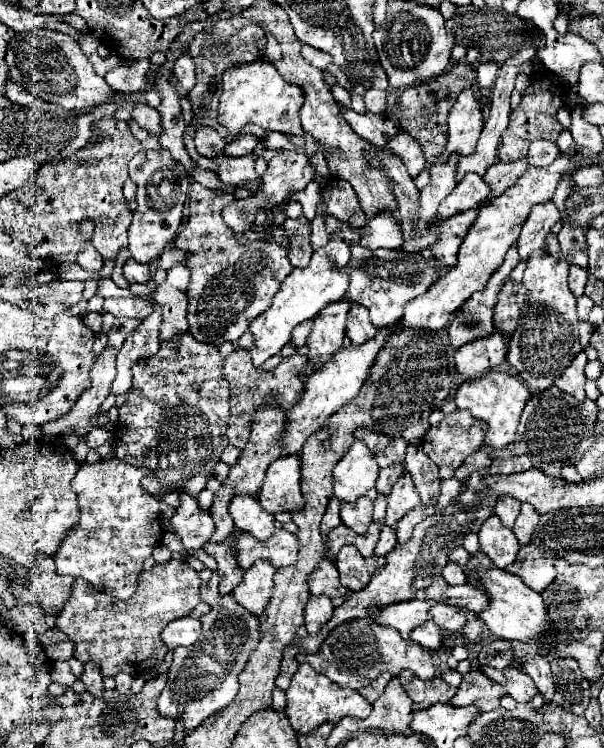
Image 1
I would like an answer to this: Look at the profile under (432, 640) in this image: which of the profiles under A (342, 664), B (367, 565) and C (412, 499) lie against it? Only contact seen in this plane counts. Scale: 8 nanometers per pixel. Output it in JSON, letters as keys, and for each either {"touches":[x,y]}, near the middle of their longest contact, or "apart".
{"A":{"touches":[422,646]},"B":"apart","C":"apart"}

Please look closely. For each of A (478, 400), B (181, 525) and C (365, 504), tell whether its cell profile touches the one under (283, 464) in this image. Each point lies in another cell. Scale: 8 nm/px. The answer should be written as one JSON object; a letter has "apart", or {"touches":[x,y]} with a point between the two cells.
{"A":"apart","B":"apart","C":"apart"}

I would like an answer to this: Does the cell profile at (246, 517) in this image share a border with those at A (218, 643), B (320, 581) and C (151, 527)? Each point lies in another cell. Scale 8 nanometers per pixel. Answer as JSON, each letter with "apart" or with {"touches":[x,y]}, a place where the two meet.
{"A":"apart","B":"apart","C":"apart"}

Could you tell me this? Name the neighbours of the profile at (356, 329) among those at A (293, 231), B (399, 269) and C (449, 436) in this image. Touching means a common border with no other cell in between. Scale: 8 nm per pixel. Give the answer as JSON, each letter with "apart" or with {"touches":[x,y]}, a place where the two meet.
{"A":"apart","B":{"touches":[368,313]},"C":"apart"}

